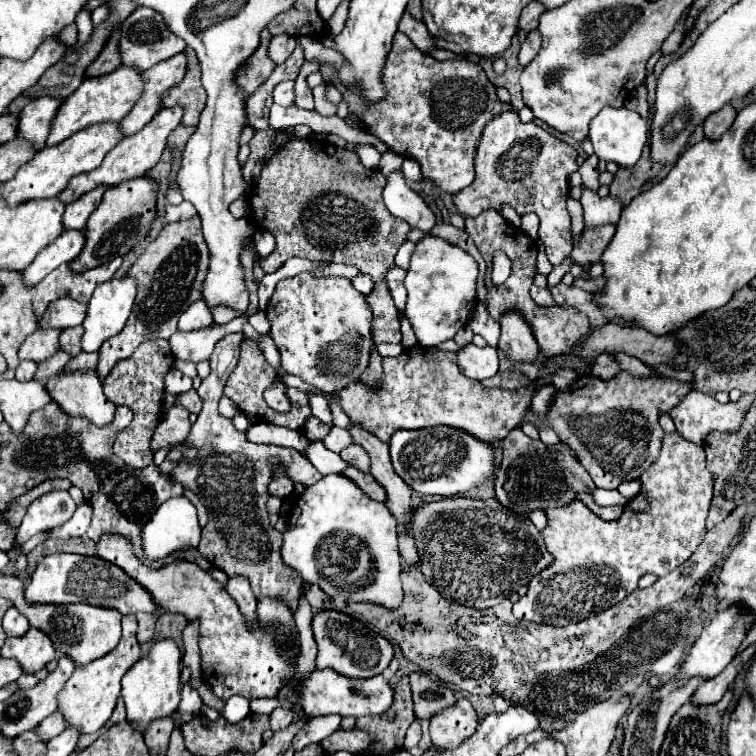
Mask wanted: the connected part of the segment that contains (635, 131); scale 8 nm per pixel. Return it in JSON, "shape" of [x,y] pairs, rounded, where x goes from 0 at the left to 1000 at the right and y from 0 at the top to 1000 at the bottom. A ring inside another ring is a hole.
{"shape":[[[829,142],[798,144],[787,155],[787,160],[782,160],[779,184],[782,184],[787,205],[792,210],[813,213],[819,221],[837,221],[845,213],[851,194],[856,192],[856,160],[845,149],[840,149]]]}

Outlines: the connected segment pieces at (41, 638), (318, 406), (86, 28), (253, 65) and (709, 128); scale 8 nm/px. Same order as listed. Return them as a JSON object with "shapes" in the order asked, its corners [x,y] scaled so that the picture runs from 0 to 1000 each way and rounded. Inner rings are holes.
{"shapes":[[[[38,829],[30,843],[9,843],[1,864],[7,869],[20,869],[30,880],[33,890],[46,890],[57,885],[65,874],[75,872],[67,843],[49,829]]],[[[406,517],[406,525],[414,528],[414,536],[411,536],[411,544],[417,552],[422,552],[427,560],[433,560],[435,565],[440,565],[440,552],[438,552],[438,541],[433,536],[433,528],[425,522],[425,520],[414,520],[414,517]]],[[[107,15],[104,22],[99,25],[102,30],[102,38],[104,38],[104,49],[102,49],[102,57],[97,60],[97,65],[102,65],[104,60],[115,60],[115,52],[120,52],[120,44],[123,44],[123,28],[120,28],[120,17],[118,15]]],[[[348,38],[343,65],[337,67],[337,73],[332,73],[332,81],[327,81],[327,86],[321,86],[321,91],[316,91],[316,112],[321,112],[327,126],[332,126],[348,107],[353,107],[353,102],[366,89],[353,70],[356,54],[358,54],[358,44],[353,38]]],[[[959,139],[959,142],[954,142],[951,147],[940,149],[940,152],[933,157],[933,163],[930,163],[930,168],[933,168],[933,181],[935,181],[935,184],[951,184],[951,181],[967,168],[967,163],[972,160],[972,155],[975,155],[975,147],[972,147],[970,139]]]]}

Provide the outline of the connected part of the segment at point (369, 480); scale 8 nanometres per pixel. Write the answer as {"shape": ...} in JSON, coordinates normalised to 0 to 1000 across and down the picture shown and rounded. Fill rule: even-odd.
{"shape":[[[462,618],[462,620],[454,623],[454,628],[464,631],[480,647],[480,652],[485,652],[485,657],[491,657],[491,660],[496,660],[501,665],[509,665],[512,663],[509,647],[496,636],[496,631],[491,631],[491,626],[480,626],[480,623],[470,620],[470,618]]]}

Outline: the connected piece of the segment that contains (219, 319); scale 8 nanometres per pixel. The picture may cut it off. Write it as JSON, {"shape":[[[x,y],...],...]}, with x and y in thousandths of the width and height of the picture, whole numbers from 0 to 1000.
{"shape":[[[298,405],[284,406],[279,413],[282,417],[282,425],[288,429],[302,427],[311,419],[321,417],[317,411]]]}

